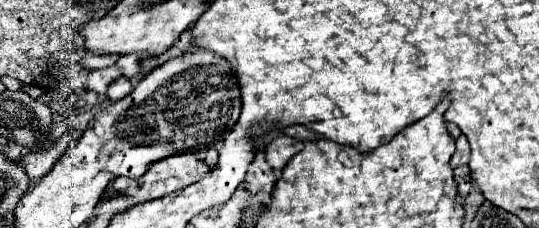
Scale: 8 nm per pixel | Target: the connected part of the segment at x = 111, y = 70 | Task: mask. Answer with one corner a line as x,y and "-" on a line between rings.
106,67
106,69
92,69
88,73
88,81
86,81
86,89
84,93
104,93
108,83
112,83
114,79
118,79
122,75
122,71
118,67

